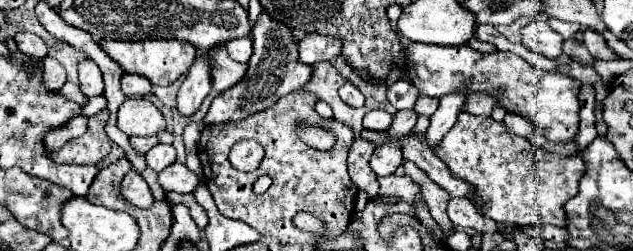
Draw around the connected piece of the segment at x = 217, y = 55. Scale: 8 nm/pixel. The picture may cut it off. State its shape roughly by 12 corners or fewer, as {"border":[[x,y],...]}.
{"border":[[209,50],[211,82],[217,92],[235,86],[247,64],[227,50]]}

